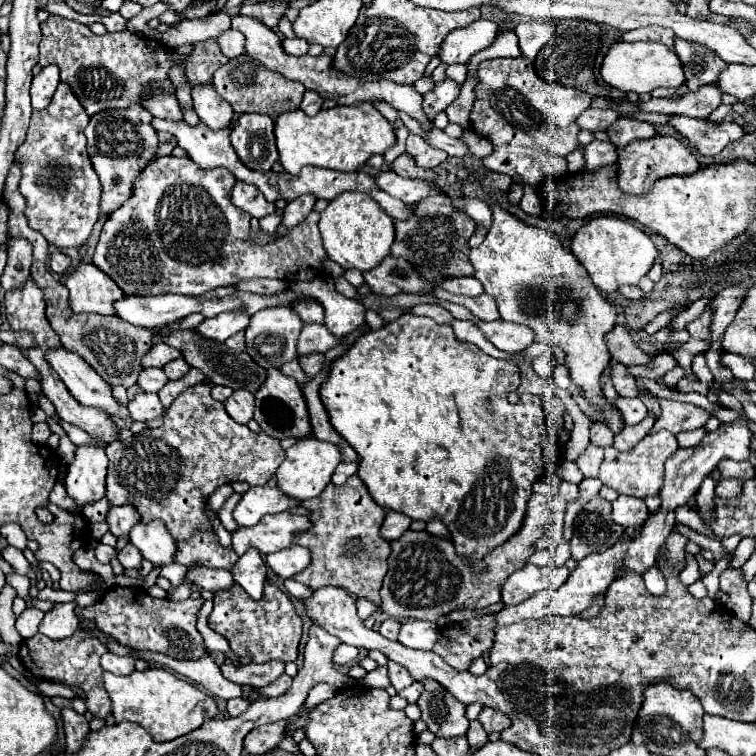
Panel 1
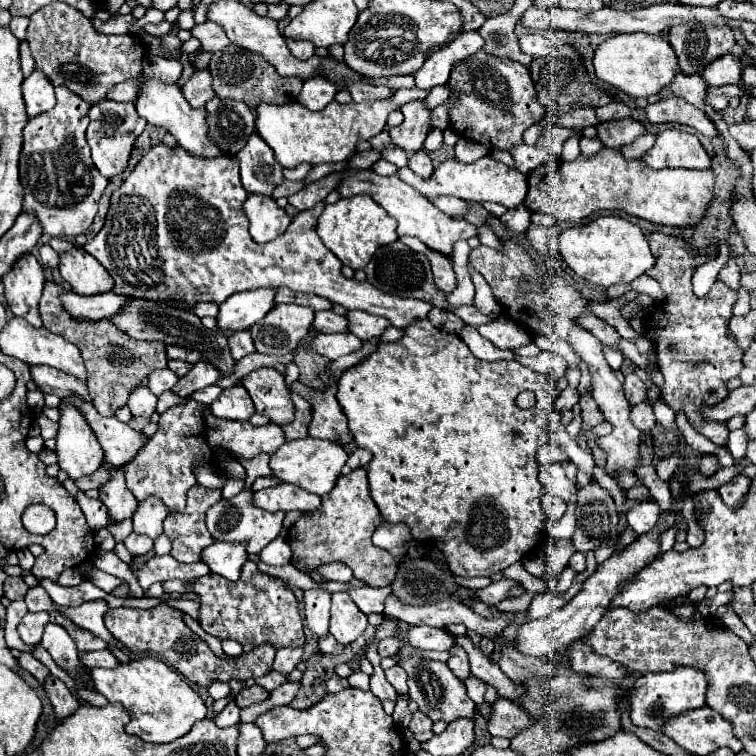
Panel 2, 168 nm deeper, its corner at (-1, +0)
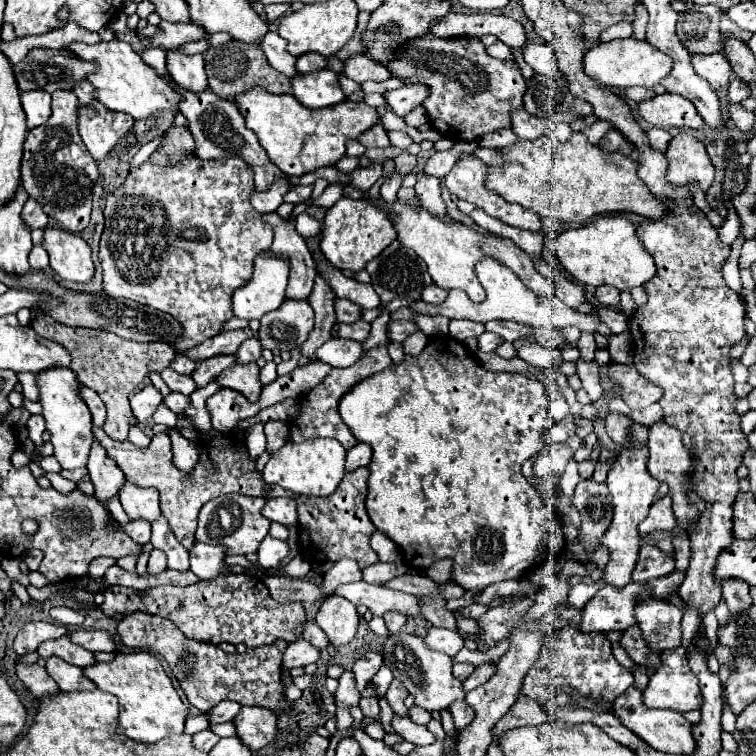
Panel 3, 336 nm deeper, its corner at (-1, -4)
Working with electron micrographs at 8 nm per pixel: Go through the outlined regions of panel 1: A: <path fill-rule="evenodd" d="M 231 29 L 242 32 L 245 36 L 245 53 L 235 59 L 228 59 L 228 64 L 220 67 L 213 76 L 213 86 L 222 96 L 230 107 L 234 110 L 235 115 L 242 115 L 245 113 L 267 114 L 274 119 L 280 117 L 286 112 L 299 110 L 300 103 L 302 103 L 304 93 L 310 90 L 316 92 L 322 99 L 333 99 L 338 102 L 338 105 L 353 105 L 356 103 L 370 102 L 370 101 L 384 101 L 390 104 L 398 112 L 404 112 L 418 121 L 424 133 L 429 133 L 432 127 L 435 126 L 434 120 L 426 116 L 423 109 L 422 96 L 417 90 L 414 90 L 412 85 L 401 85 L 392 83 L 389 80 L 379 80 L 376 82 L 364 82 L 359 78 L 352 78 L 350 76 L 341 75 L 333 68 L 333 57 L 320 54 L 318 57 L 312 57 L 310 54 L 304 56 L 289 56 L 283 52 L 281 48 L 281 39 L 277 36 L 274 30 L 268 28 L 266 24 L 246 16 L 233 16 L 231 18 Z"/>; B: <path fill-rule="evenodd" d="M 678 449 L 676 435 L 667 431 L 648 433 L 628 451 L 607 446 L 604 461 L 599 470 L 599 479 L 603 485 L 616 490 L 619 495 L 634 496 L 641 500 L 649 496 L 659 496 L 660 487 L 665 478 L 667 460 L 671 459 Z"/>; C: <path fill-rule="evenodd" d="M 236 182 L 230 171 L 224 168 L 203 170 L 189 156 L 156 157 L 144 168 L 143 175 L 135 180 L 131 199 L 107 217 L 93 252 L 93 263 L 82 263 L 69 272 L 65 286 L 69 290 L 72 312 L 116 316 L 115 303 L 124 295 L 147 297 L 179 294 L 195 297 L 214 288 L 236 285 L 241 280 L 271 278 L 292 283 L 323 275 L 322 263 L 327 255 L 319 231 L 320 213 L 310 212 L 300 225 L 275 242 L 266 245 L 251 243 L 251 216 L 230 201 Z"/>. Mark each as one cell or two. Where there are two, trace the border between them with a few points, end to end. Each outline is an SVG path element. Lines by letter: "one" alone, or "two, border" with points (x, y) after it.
A: two, border (245, 53), (247, 52), (252, 55), (269, 69), (289, 79), (298, 81), (307, 90)
B: one
C: two, border (93, 262), (109, 277), (125, 294)

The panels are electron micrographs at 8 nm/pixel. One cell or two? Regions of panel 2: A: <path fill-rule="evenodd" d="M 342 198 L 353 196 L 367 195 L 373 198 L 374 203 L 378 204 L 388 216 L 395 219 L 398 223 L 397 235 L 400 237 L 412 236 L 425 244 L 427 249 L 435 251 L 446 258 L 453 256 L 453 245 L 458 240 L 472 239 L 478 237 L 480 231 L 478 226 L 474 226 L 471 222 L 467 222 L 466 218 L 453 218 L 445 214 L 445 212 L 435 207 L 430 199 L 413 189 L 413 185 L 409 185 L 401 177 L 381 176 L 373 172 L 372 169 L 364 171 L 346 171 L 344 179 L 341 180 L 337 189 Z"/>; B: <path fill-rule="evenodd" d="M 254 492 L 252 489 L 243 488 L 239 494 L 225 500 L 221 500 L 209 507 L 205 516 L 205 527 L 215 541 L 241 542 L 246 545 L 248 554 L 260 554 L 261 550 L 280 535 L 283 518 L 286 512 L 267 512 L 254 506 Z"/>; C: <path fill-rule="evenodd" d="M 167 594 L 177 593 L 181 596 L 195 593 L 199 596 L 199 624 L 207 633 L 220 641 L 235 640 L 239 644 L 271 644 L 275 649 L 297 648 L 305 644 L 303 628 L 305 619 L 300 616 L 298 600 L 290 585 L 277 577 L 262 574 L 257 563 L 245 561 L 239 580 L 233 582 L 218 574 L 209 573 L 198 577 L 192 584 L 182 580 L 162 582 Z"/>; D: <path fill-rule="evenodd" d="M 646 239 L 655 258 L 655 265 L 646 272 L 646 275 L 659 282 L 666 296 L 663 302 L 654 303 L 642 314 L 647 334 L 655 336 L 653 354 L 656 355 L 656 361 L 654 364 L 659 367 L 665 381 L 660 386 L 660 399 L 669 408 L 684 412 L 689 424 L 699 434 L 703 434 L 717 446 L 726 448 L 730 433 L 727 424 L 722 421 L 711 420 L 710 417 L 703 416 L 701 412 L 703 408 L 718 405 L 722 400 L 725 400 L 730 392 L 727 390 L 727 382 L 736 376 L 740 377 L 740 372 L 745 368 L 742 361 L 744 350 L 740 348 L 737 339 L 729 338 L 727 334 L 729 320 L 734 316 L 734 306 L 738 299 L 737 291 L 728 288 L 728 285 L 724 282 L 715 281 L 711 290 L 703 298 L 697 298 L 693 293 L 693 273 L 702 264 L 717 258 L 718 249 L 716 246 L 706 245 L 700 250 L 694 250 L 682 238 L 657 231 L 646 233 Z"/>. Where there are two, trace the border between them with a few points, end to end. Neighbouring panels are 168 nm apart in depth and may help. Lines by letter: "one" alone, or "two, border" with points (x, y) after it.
A: one
B: one
C: one
D: one

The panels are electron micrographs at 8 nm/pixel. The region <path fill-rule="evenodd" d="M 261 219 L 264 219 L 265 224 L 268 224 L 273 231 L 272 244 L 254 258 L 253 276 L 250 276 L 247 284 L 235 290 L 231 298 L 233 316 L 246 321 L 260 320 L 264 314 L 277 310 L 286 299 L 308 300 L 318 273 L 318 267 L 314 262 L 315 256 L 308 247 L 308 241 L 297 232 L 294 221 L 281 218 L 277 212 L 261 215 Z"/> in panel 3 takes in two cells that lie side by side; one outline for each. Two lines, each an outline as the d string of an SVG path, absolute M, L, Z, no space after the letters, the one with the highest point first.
M277 212L261 215L261 219L274 234L270 248L262 253L286 257L289 263L286 299L308 300L318 273L308 241L297 232L294 221L281 218Z
M258 254L254 258L253 276L232 294L233 316L246 321L260 320L264 314L277 310L286 300L288 275L286 257Z

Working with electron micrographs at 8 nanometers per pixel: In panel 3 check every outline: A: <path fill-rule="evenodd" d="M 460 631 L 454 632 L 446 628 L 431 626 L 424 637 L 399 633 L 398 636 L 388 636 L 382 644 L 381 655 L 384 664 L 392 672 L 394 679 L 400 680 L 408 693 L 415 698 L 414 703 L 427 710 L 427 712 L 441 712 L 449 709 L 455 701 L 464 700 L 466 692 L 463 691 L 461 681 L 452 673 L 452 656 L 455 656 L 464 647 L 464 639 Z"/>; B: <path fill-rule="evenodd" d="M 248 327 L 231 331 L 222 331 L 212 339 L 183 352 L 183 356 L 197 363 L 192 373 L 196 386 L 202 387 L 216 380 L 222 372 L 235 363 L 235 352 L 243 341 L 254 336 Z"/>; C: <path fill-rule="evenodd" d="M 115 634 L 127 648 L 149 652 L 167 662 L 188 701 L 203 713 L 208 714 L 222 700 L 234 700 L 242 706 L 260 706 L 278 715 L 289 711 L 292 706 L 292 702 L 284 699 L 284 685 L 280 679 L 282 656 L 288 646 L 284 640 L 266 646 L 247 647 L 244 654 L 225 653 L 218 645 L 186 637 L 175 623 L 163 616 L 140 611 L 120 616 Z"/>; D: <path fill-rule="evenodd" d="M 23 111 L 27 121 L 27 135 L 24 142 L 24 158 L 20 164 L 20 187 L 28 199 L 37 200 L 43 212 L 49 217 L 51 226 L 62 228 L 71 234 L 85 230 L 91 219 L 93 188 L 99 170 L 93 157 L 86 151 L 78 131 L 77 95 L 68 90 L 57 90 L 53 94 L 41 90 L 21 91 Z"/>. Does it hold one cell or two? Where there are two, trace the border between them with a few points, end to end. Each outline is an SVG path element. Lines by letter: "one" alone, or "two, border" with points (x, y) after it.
A: two, border (423, 637), (422, 640), (428, 647), (443, 652), (450, 657)
B: two, border (234, 355), (213, 355), (197, 364)
C: one
D: two, border (52, 94), (51, 113), (48, 118), (43, 123), (28, 129)

